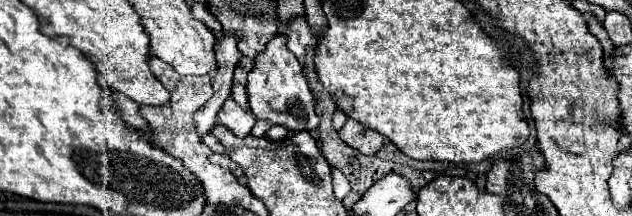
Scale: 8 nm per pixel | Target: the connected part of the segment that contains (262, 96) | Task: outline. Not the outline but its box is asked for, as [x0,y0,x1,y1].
[247,34,319,132]

